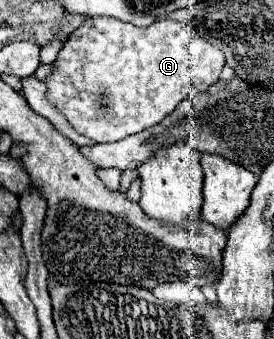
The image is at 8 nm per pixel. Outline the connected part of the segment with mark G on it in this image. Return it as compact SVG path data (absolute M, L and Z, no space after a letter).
M86 18L84 24L76 28L64 42L44 84L48 102L66 116L78 134L94 142L118 142L126 136L156 126L180 102L204 92L220 78L222 66L224 54L198 36L198 32L188 24L164 18L148 28L136 28L120 20Z

